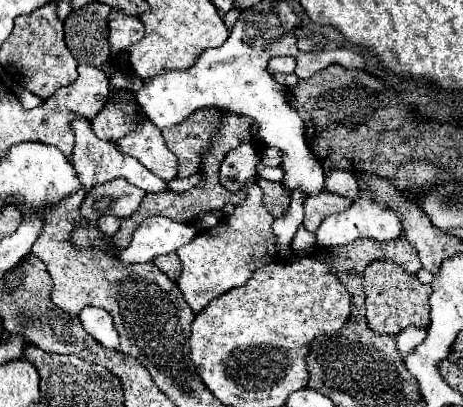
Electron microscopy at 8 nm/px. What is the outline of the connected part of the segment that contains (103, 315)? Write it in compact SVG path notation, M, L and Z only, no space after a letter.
M86 306L78 318L84 330L92 334L98 342L102 342L102 346L112 348L112 350L118 348L118 332L114 328L112 316L106 310L96 308L96 306Z

